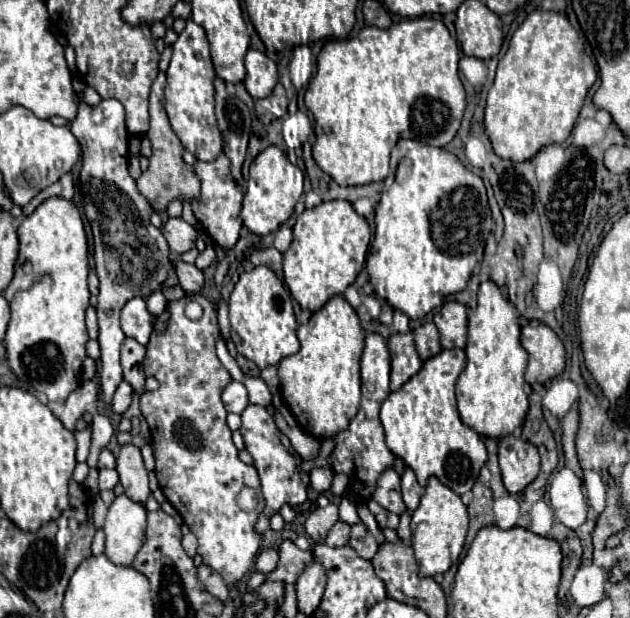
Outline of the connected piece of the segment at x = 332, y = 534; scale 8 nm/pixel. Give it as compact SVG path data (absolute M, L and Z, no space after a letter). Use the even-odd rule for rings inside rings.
M337 522L331 530L329 530L329 534L327 534L327 538L325 538L325 544L327 546L347 546L349 544L349 526L345 524L345 522Z

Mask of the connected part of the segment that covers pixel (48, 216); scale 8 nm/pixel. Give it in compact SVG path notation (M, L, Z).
M53 196L43 200L33 214L25 216L19 224L19 256L15 262L15 276L5 288L3 298L11 308L11 322L5 336L5 348L11 370L17 378L43 392L49 400L65 402L67 396L79 386L81 364L87 356L85 344L89 340L85 330L85 310L89 306L89 260L87 260L87 234L77 206L71 200Z

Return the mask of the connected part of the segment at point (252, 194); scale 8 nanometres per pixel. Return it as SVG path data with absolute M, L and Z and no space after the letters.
M269 146L255 158L249 176L251 180L247 182L241 220L253 234L265 236L275 232L293 214L293 208L303 194L303 172L291 164L277 146Z

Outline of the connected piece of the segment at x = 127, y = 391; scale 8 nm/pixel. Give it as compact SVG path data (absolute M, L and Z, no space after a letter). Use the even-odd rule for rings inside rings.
M123 380L123 382L117 386L115 394L113 394L111 410L113 410L115 414L123 414L123 412L129 408L129 404L131 404L131 396L133 396L133 388Z

